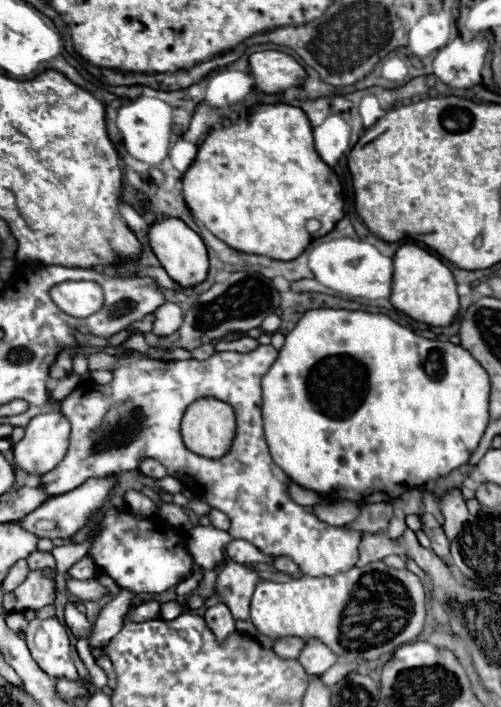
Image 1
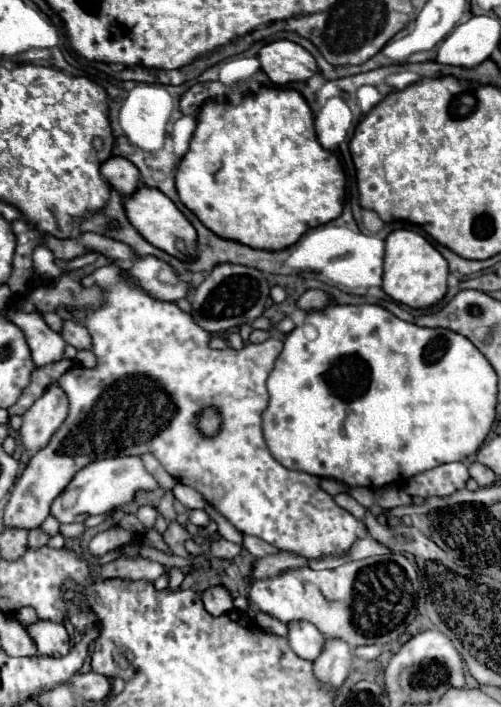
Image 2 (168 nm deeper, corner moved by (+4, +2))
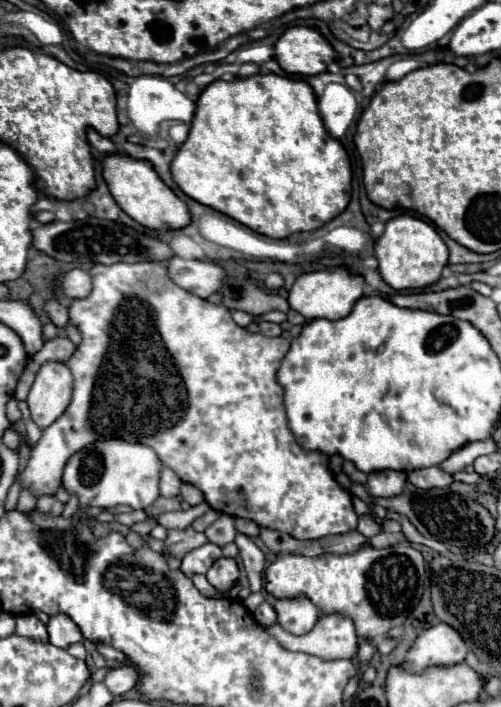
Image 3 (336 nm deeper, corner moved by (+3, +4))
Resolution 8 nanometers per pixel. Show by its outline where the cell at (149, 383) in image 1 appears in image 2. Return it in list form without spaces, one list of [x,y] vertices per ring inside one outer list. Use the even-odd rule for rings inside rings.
[[[114,264],[102,266],[90,276],[84,276],[82,286],[98,286],[104,296],[104,302],[94,310],[70,310],[70,314],[82,322],[92,336],[96,366],[72,366],[60,376],[58,384],[64,388],[70,400],[68,418],[64,420],[64,426],[56,430],[48,446],[32,454],[28,466],[18,478],[4,510],[6,526],[26,530],[40,526],[50,514],[50,504],[54,498],[86,464],[100,458],[142,456],[150,452],[158,458],[168,474],[172,474],[180,484],[196,488],[204,500],[242,534],[258,536],[280,550],[306,558],[340,556],[356,540],[368,536],[364,522],[340,508],[332,496],[320,488],[318,476],[284,468],[270,454],[268,446],[264,448],[262,412],[268,408],[266,378],[274,368],[274,360],[282,352],[282,342],[278,338],[268,338],[262,344],[246,344],[242,350],[234,350],[230,346],[212,350],[208,344],[214,334],[208,334],[208,330],[200,328],[192,314],[182,312],[176,302],[152,298],[134,278],[126,276],[122,268]],[[206,408],[216,408],[220,412],[222,424],[216,436],[204,436],[196,426],[196,416]]]

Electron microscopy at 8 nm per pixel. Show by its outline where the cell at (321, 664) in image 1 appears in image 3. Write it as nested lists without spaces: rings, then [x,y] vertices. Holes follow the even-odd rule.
[[[275,600],[275,608],[279,626],[293,636],[311,632],[319,620],[319,612],[309,600]]]

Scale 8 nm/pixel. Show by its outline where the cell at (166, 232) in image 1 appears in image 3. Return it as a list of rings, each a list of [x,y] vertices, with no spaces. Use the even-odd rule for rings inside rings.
[[[113,154],[105,158],[103,172],[109,184],[109,190],[113,192],[113,198],[117,200],[121,210],[141,226],[151,230],[171,230],[171,228],[179,230],[191,224],[191,214],[185,202],[177,198],[169,186],[163,184],[163,180],[157,176],[157,172],[149,162],[135,160],[125,154]]]

